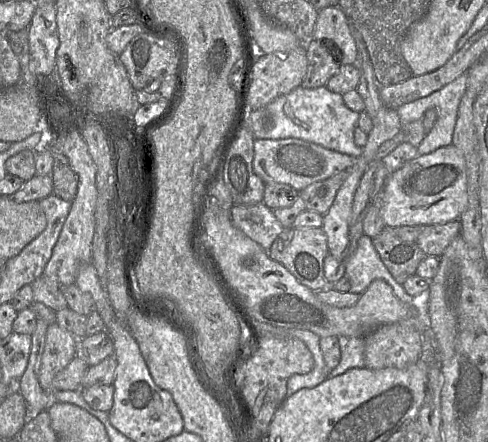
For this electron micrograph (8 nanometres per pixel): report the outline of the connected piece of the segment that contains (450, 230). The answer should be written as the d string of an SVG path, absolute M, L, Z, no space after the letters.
M459 220L421 227L416 244L426 255L440 257L450 243L461 235Z

